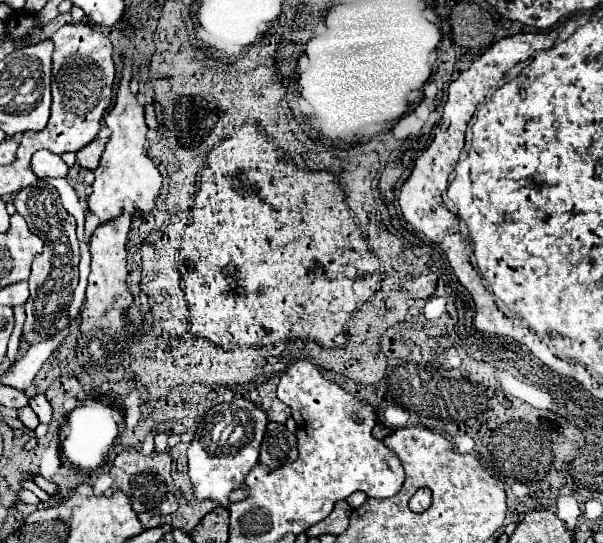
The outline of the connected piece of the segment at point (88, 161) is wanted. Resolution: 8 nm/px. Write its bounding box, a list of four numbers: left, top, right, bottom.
[77,136,107,170]

